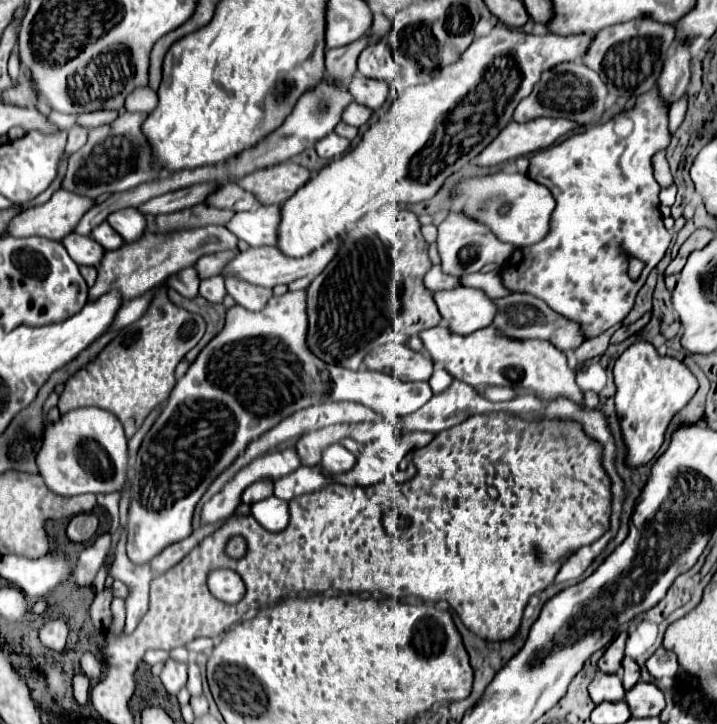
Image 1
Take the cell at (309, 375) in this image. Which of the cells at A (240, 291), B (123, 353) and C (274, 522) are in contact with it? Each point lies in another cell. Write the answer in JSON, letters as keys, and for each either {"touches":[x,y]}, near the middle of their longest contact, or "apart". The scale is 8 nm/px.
{"A":{"touches":[253,310]},"B":{"touches":[170,392]},"C":"apart"}

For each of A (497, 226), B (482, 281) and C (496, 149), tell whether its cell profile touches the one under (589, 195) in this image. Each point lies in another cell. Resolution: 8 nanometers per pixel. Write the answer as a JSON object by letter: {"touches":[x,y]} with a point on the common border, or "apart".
{"A":{"touches":[551,215]},"B":{"touches":[501,280]},"C":{"touches":[554,143]}}

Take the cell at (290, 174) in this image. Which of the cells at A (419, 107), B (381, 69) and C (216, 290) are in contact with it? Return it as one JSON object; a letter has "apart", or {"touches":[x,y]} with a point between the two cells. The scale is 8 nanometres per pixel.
{"A":{"touches":[296,190]},"B":"apart","C":"apart"}

